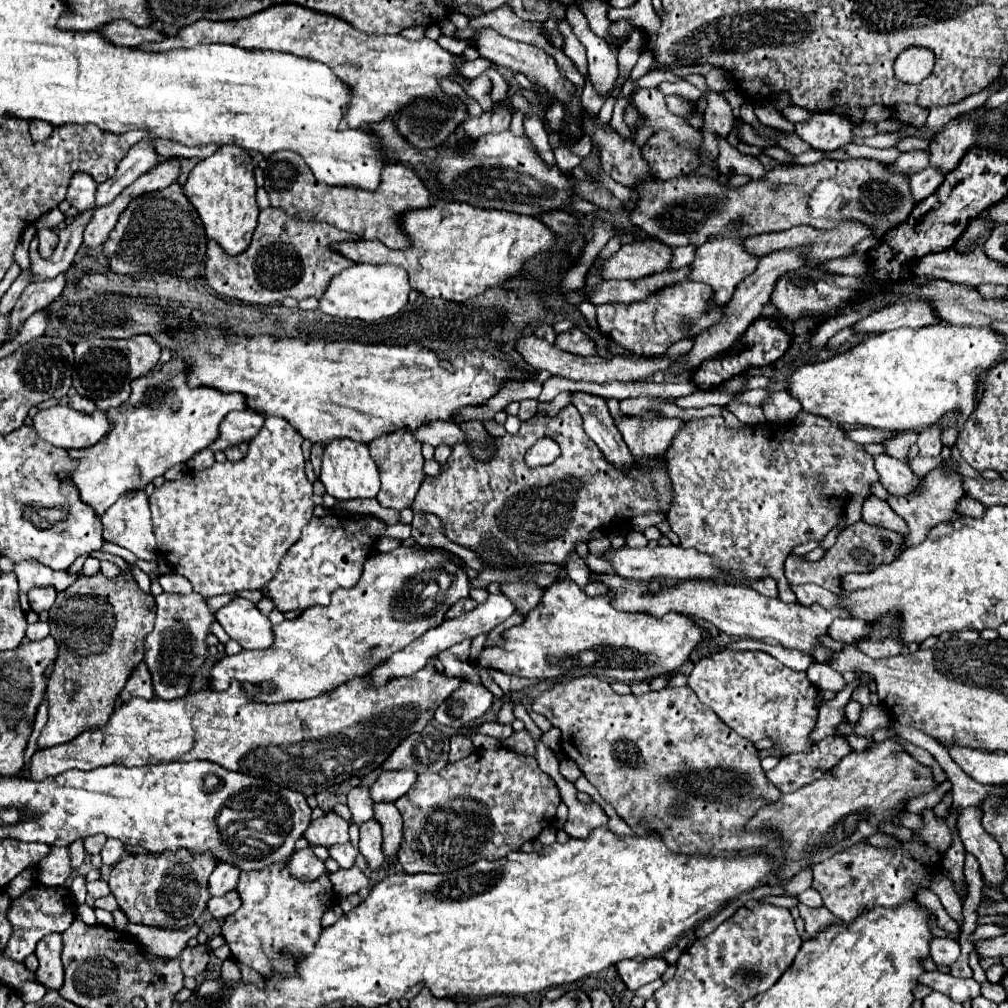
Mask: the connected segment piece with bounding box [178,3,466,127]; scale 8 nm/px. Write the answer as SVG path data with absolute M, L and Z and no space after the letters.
M278 3L278 5L270 5L250 17L242 17L242 19L232 19L232 21L210 21L210 19L202 19L198 23L192 23L188 27L184 27L178 33L180 39L188 39L188 37L198 37L198 43L230 43L230 45L238 45L244 49L272 49L272 51L284 51L284 53L294 53L300 57L310 57L316 61L326 63L342 81L346 81L352 87L352 103L350 109L346 111L344 123L346 127L364 127L364 125L372 125L378 121L384 121L388 115L396 115L398 111L402 111L406 105L414 103L420 97L430 97L430 95L438 95L442 93L442 79L460 83L466 77L460 75L460 65L466 63L464 55L454 55L450 51L446 51L444 47L438 45L438 41L434 39L418 39L418 41L410 41L402 35L368 35L362 31L356 31L348 21L328 15L328 13L320 13L296 3Z

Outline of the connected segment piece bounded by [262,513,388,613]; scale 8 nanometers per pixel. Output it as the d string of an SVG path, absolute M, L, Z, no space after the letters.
M336 513L326 517L312 517L310 523L302 529L298 543L294 543L282 559L278 577L274 577L274 581L262 589L264 595L272 597L276 609L282 613L290 609L304 611L308 607L328 605L330 595L338 587L348 589L358 583L364 561L370 557L370 551L374 551L378 535L384 533L386 527L388 525L374 515L364 515L356 521L352 517L336 517Z

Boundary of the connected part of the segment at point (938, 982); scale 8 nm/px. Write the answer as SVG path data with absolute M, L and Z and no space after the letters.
M934 971L934 973L926 973L926 977L922 977L920 983L932 987L934 991L948 995L952 1001L958 1001L958 1003L964 1003L964 1001L970 1001L970 999L982 995L980 983L972 977L970 979L958 979L958 977Z

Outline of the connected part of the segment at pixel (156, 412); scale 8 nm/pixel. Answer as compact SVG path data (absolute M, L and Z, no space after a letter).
M172 357L160 369L138 377L128 401L106 413L110 430L102 441L86 449L68 451L80 459L80 465L68 475L62 473L62 477L70 477L78 485L82 501L92 505L98 515L114 505L122 493L144 489L154 477L210 447L220 435L220 423L232 409L248 409L244 395L222 393L214 387L192 389L186 383L186 361Z

